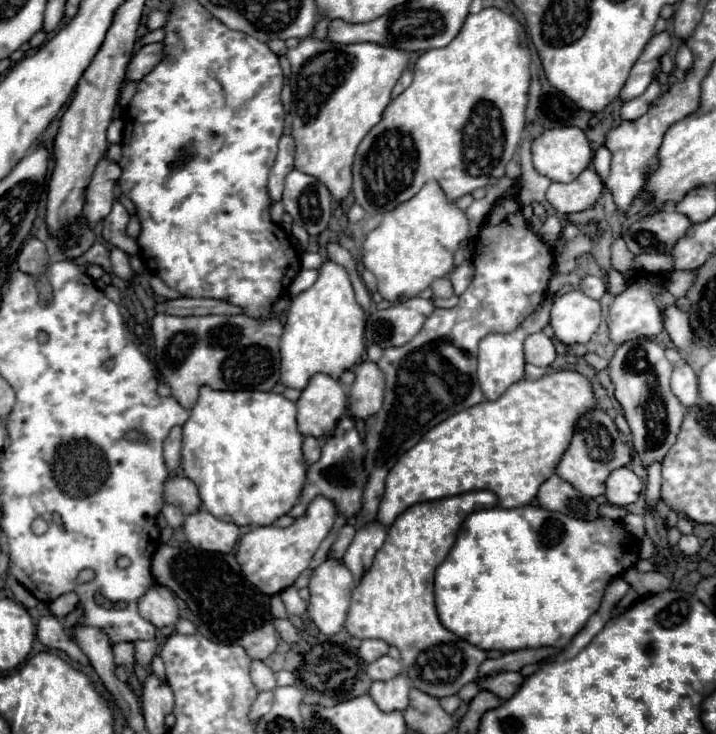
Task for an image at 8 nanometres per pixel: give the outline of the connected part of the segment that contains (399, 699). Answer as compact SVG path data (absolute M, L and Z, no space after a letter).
M397 676L389 682L373 682L369 696L383 712L395 712L405 710L405 706L409 704L409 690L411 690L409 678Z

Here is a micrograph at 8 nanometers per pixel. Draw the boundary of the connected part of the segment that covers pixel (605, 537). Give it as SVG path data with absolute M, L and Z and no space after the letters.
M525 506L525 508L513 508L513 510L503 510L503 508L489 508L489 510L479 510L467 516L463 522L459 536L455 540L455 546L447 554L447 558L441 562L441 566L435 572L435 602L437 602L437 612L445 628L449 628L453 634L459 638L467 640L469 644L481 648L481 650L499 650L499 652L513 652L513 650L523 650L523 648L565 648L571 638L587 624L589 616L599 610L599 604L603 600L605 588L609 582L623 572L627 572L631 566L635 566L639 560L639 540L629 536L623 522L607 520L607 518L597 518L593 522L589 520L577 520L569 518L557 512L549 512L541 506Z

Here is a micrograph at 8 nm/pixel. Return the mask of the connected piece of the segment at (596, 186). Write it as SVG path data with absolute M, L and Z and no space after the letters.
M587 168L579 174L577 180L569 184L553 182L547 190L547 200L561 214L585 212L599 202L599 198L603 196L603 190L605 186L599 174L593 168Z

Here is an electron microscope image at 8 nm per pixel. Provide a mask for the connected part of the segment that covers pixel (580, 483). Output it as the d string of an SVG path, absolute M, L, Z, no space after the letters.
M593 408L577 420L575 434L573 434L571 444L565 450L559 466L557 466L557 474L561 478L565 478L567 482L571 482L583 496L595 498L599 494L605 494L607 476L613 470L627 466L629 462L631 462L631 448L629 448L625 436L619 432L619 428L607 416L607 412Z

